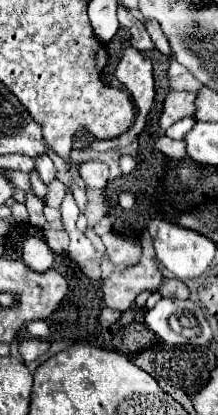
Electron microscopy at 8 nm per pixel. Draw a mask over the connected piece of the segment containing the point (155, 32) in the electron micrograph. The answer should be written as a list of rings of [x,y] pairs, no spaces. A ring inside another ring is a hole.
[[[145,21],[145,26],[145,29],[147,29],[147,33],[149,33],[156,48],[161,51],[161,53],[163,53],[164,55],[168,57],[173,57],[173,54],[170,50],[169,42],[163,34],[159,23],[156,21],[151,23],[149,21]]]

